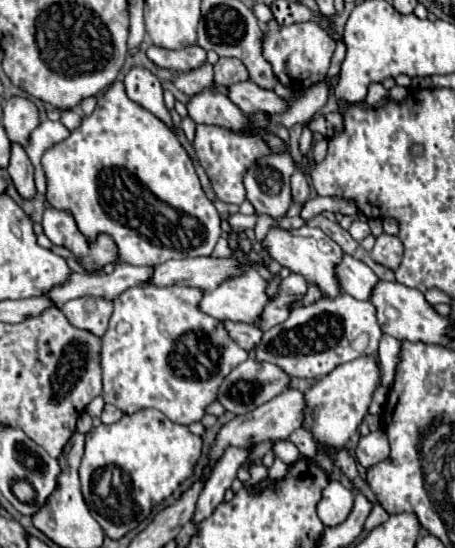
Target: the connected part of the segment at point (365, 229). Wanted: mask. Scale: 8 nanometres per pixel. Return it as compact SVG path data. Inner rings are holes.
M358 219L352 223L352 227L350 227L348 231L350 231L350 235L352 235L356 241L362 241L366 235L370 235L370 227L368 227L368 223L358 221Z

